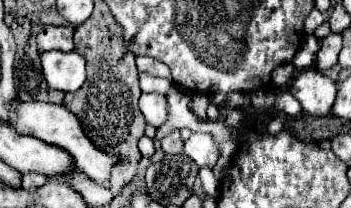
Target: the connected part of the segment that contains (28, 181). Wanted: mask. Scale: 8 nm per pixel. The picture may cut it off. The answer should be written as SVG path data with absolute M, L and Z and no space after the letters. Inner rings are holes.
M23 173L21 175L21 187L27 191L37 191L39 187L43 187L45 181L47 181L45 175L39 175L39 173Z

